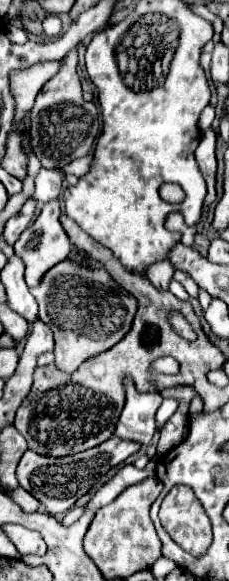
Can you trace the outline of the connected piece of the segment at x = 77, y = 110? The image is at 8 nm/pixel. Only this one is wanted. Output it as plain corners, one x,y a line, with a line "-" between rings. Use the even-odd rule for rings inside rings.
77,49
69,51
63,59
61,71
49,79
39,91
31,109
31,149
47,169
59,169
73,159
85,157
93,151
93,143
99,133
99,111
93,103
85,103
81,97
81,83
77,77

